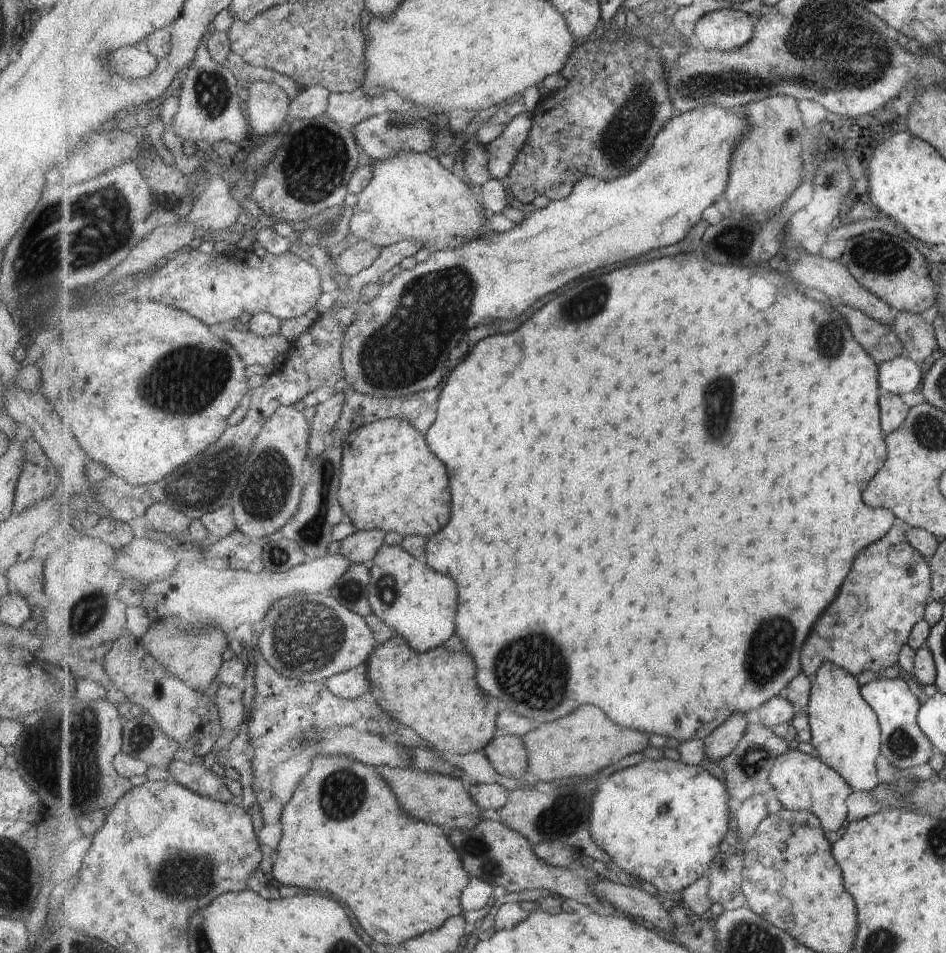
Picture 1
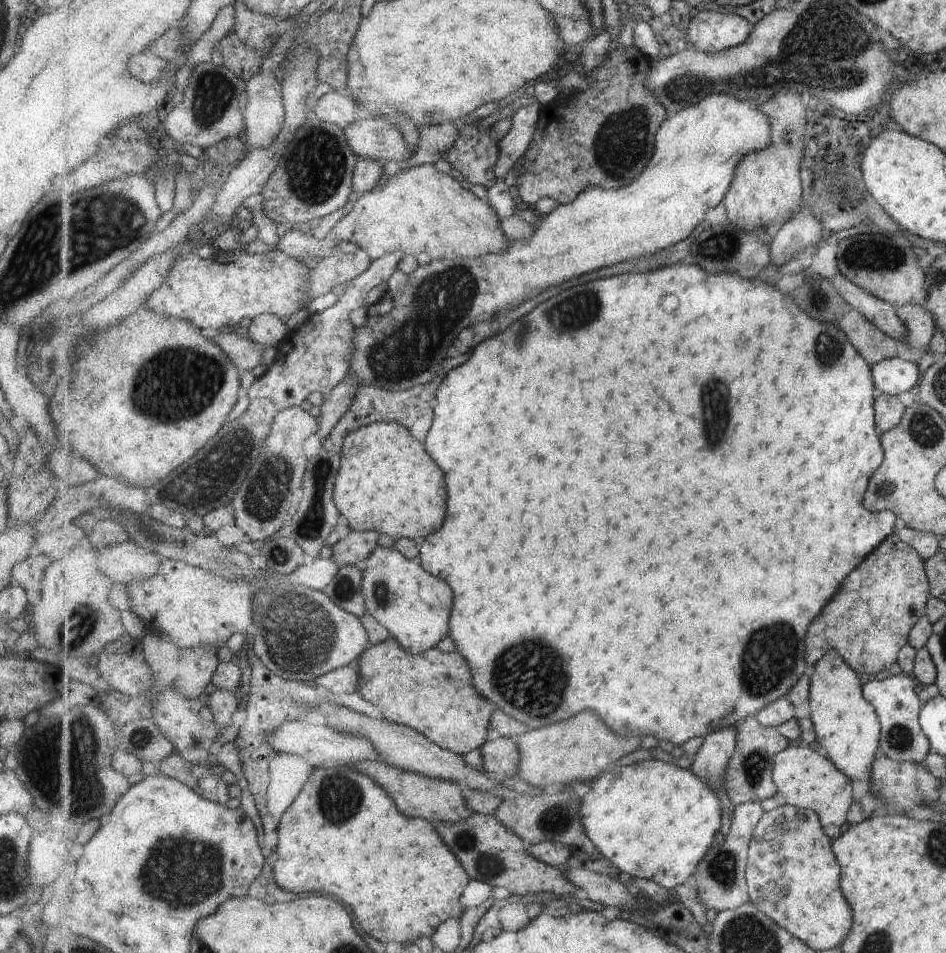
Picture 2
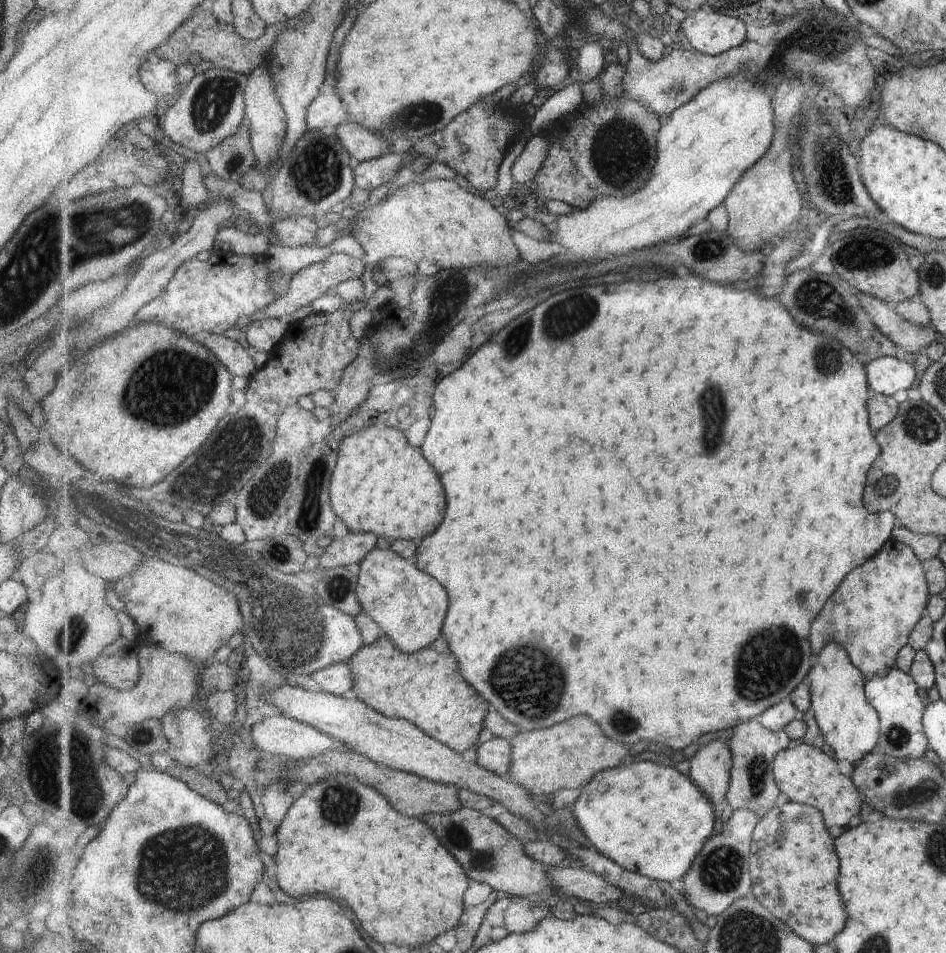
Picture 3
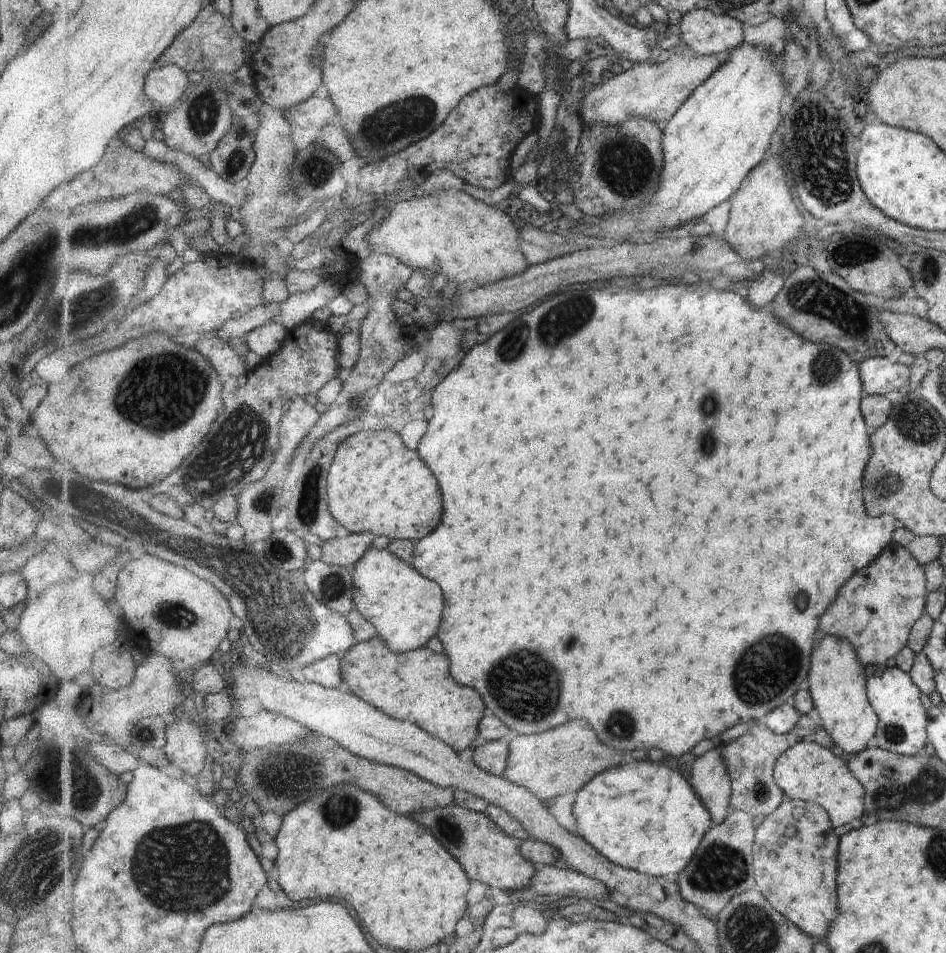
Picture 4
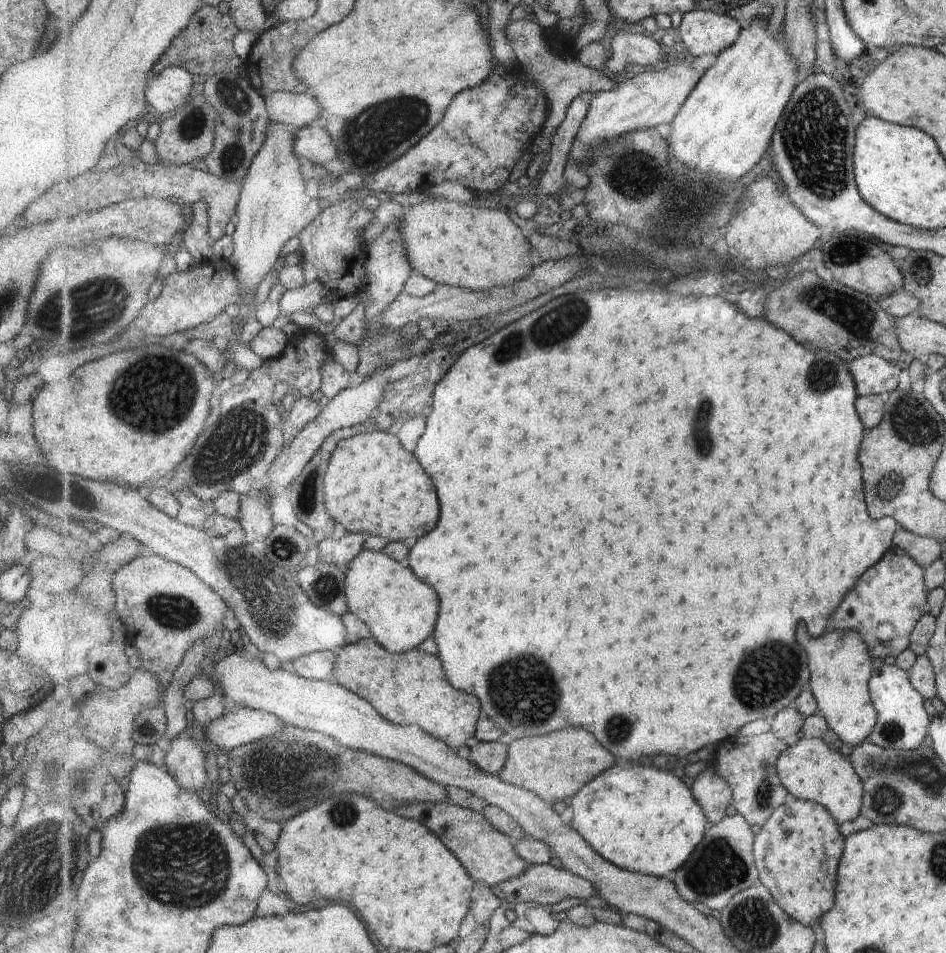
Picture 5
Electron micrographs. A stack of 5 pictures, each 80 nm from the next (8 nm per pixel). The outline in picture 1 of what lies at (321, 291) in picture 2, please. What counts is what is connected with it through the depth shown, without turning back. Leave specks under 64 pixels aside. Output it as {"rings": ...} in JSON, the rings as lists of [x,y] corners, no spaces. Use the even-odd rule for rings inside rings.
{"rings":[[[359,240],[343,252],[343,256],[337,258],[337,270],[345,276],[356,276],[370,268],[381,256],[383,246],[377,246],[375,242],[369,240]]]}

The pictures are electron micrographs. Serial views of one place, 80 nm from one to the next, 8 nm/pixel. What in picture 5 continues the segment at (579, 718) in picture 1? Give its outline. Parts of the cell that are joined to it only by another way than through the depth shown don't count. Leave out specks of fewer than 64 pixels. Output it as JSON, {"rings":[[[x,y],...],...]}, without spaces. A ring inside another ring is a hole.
{"rings":[[[567,728],[547,736],[523,737],[509,744],[505,769],[499,777],[506,783],[538,794],[548,805],[579,794],[599,774],[615,764],[615,756],[585,728]]]}

